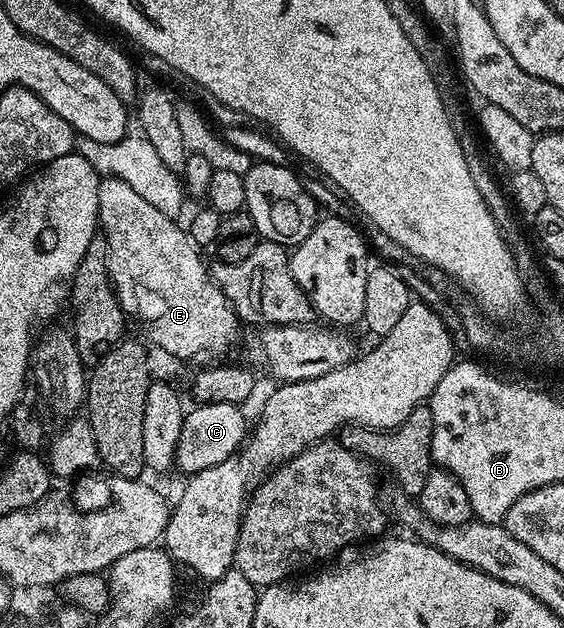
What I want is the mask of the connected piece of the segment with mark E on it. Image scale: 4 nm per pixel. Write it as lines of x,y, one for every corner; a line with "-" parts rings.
112,176
101,178
99,196
100,225
109,241
109,277
126,315
142,318
153,329
153,338
169,354
177,358
197,358
200,354
221,354
237,338
239,317
225,291
213,281
207,266
201,263
198,247
184,229
176,226
168,214
159,212
155,204
147,204
131,184

